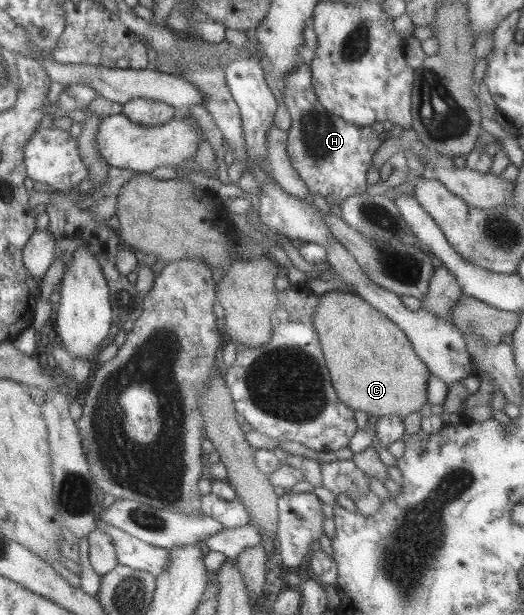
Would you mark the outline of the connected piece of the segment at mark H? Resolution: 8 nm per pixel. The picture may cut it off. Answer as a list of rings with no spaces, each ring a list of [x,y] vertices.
[[[297,62],[296,66],[282,77],[282,99],[290,115],[290,127],[286,131],[286,154],[291,167],[297,172],[307,189],[307,198],[312,200],[314,195],[325,198],[329,206],[341,204],[349,196],[371,190],[365,183],[365,175],[370,167],[371,155],[381,145],[383,138],[373,131],[371,126],[355,126],[343,121],[333,112],[327,111],[317,101],[314,87],[311,83],[310,67],[304,62]]]

